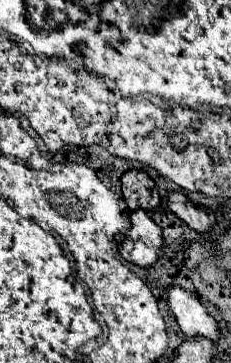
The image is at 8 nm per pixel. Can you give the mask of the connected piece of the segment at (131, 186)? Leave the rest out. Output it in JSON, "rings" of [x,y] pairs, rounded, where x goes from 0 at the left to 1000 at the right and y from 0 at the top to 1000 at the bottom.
{"rings":[[[567,466],[524,488],[532,504],[532,543],[567,581],[619,576],[619,581],[680,581],[697,570],[697,543],[680,526],[671,499],[628,477]]]}

